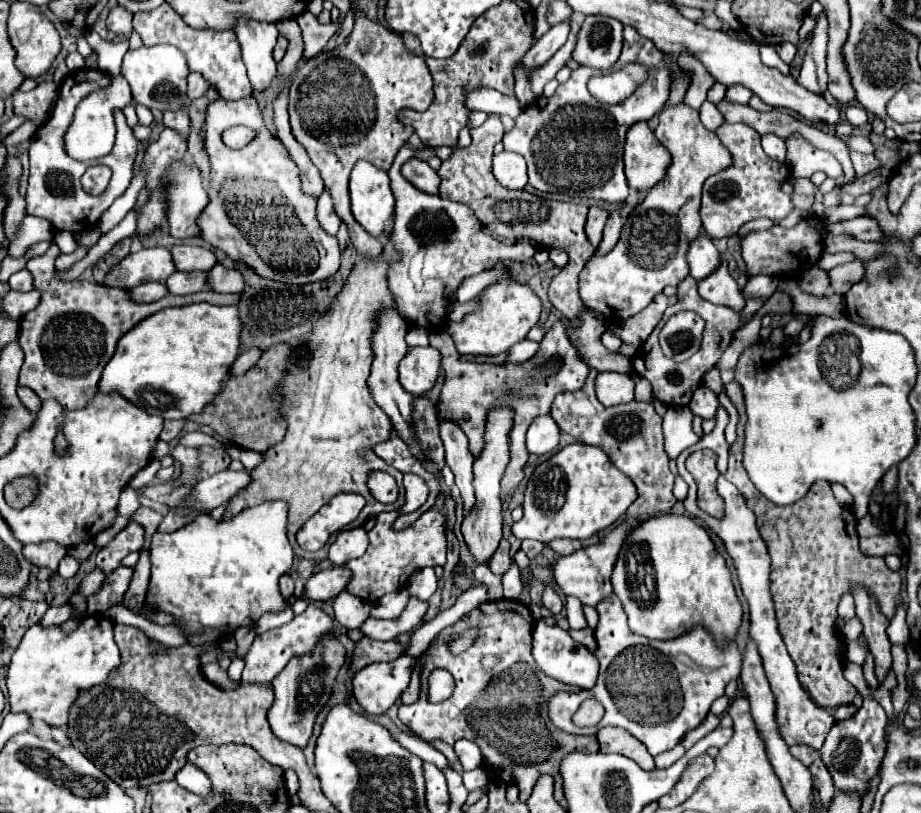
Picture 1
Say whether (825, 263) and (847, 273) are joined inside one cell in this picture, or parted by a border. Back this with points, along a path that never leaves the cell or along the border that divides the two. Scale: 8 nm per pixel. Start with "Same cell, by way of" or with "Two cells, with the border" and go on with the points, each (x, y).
Two cells, with the border (827, 271), (831, 270), (832, 268), (835, 268), (836, 266), (847, 264), (848, 262), (854, 261), (855, 259)

